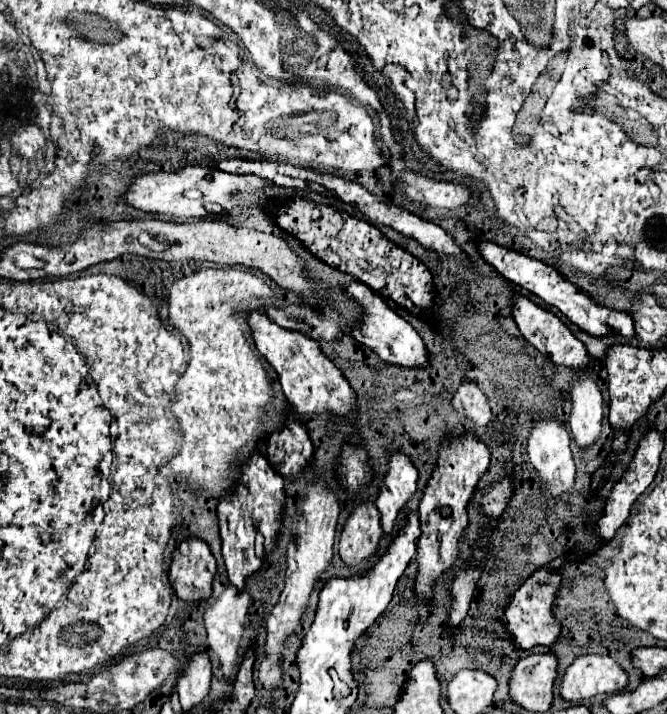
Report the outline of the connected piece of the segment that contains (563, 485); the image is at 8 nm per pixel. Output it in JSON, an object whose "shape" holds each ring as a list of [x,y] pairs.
{"shape":[[[541,418],[541,420],[533,422],[531,434],[529,434],[529,440],[527,440],[527,452],[529,452],[531,464],[537,468],[539,476],[541,476],[543,490],[547,494],[559,496],[563,492],[569,492],[575,484],[575,464],[573,464],[569,444],[571,444],[569,432],[567,432],[565,424],[559,422],[557,418]]]}

